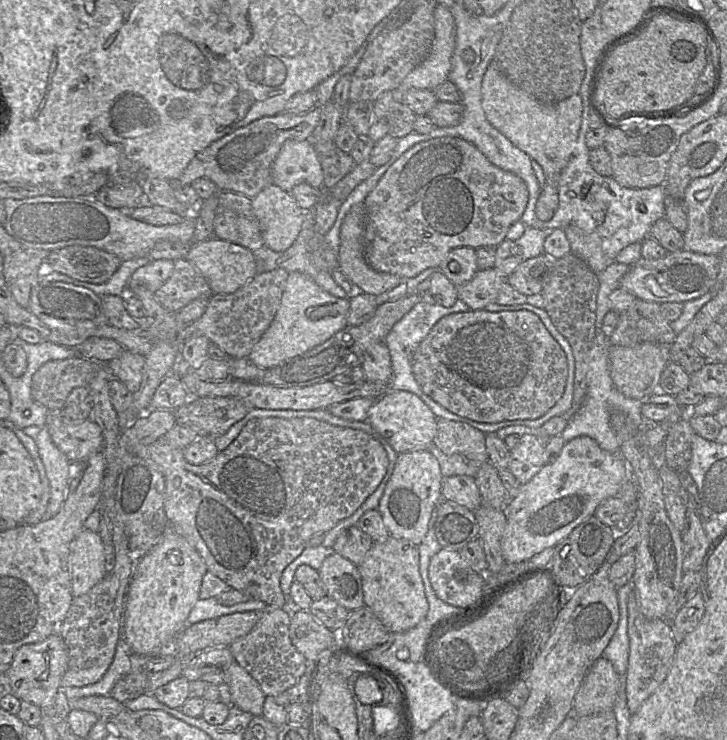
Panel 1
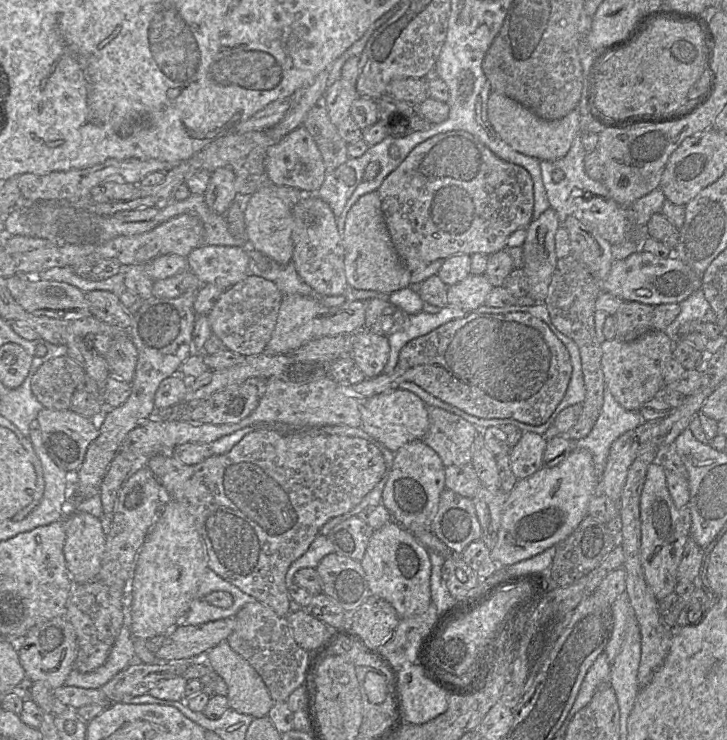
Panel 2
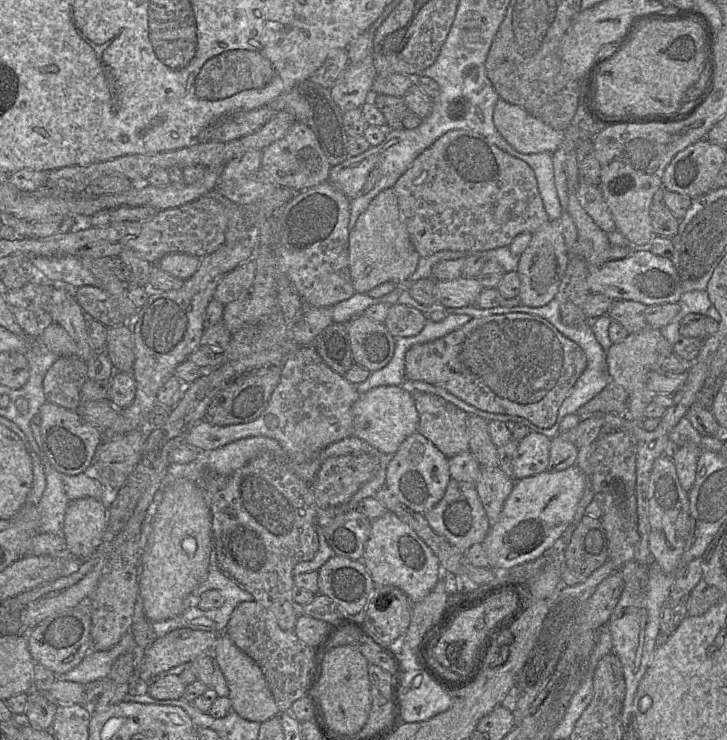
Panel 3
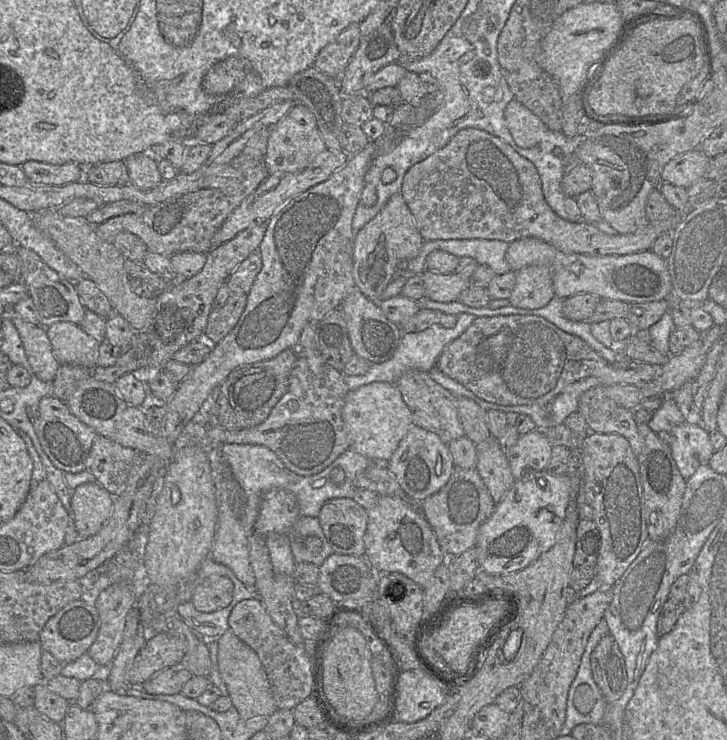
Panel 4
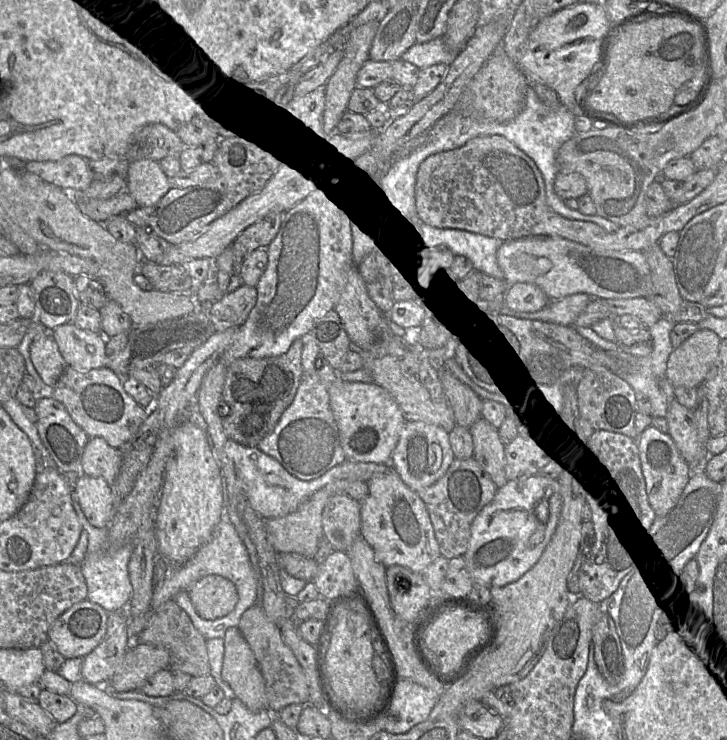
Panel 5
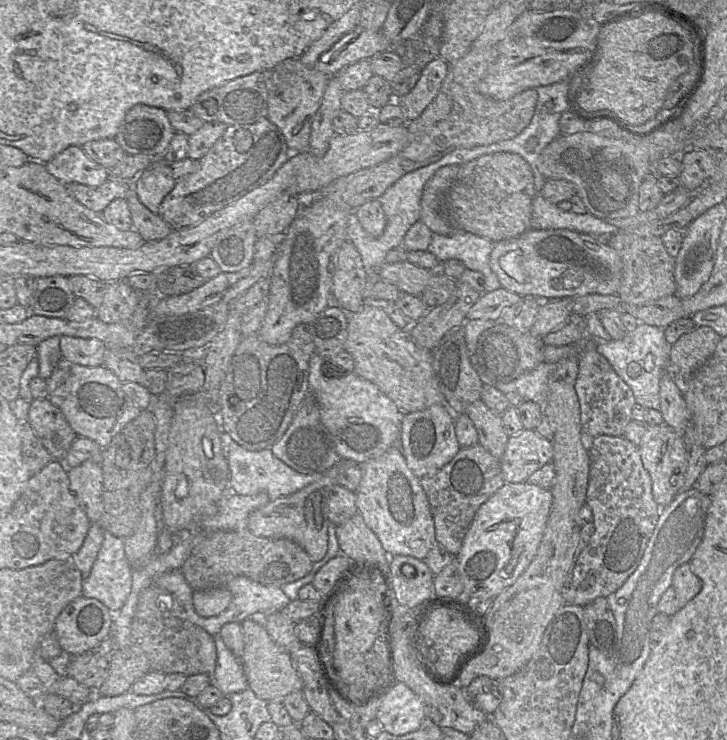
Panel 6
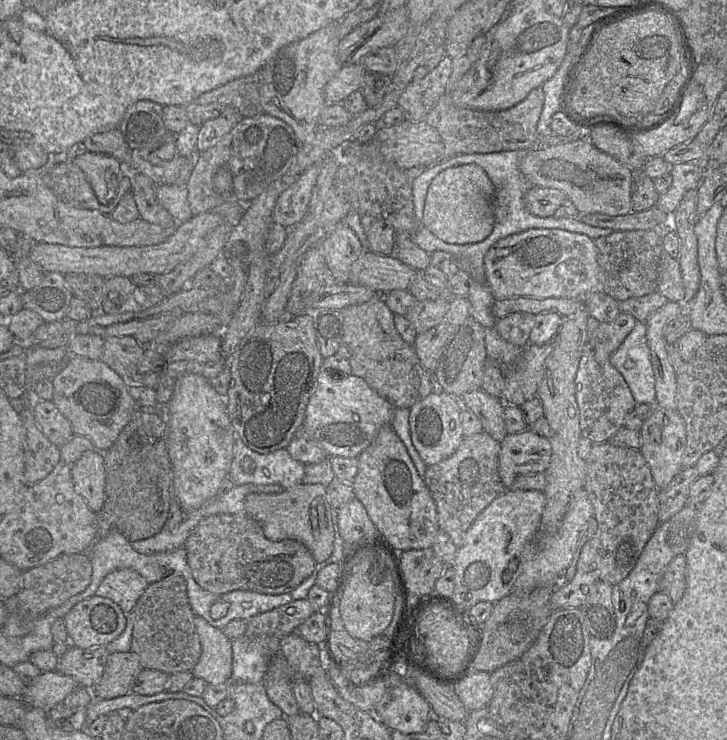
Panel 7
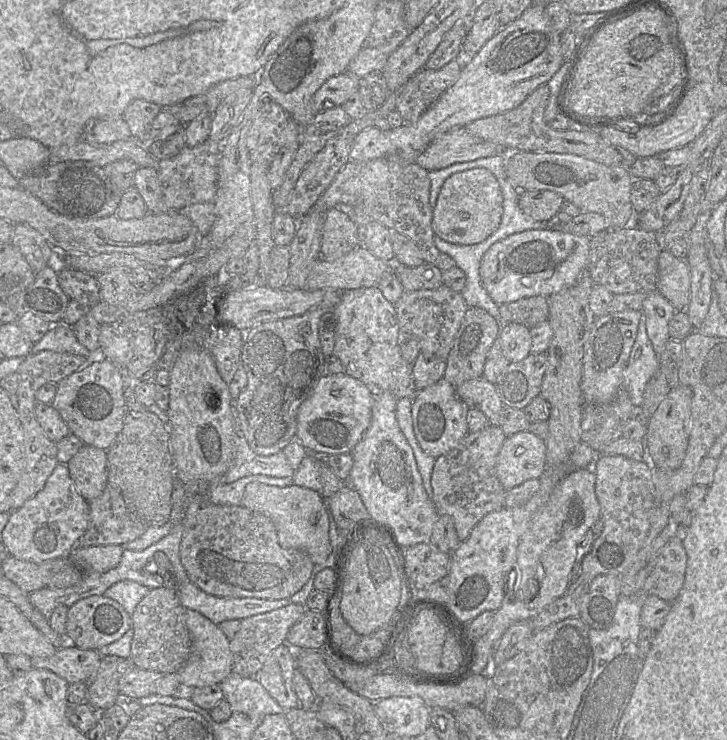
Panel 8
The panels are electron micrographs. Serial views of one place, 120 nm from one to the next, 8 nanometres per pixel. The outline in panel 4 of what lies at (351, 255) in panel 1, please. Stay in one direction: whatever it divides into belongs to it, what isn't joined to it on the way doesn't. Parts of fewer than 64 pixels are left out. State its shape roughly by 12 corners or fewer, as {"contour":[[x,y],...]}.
{"contour":[[402,193],[354,238],[355,288],[373,302],[424,239]]}

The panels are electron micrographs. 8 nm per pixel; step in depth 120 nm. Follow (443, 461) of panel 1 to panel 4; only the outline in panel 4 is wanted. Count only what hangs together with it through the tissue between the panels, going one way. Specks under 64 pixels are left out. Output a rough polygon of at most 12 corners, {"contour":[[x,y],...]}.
{"contour":[[428,372],[395,383],[412,423],[446,444],[465,436],[457,397]]}

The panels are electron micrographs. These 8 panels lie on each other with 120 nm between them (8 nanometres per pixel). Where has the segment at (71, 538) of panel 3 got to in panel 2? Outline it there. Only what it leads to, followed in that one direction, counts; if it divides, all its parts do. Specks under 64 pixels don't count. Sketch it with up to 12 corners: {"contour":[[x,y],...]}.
{"contour":[[66,517],[64,557],[74,585],[95,580],[105,539],[101,520]]}

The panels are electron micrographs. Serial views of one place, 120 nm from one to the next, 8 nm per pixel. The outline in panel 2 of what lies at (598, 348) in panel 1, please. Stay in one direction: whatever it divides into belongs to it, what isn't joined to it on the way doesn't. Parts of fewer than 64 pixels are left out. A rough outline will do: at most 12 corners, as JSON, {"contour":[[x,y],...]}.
{"contour":[[605,387],[590,433],[570,439],[571,452],[588,450],[601,476],[612,443],[644,422]]}

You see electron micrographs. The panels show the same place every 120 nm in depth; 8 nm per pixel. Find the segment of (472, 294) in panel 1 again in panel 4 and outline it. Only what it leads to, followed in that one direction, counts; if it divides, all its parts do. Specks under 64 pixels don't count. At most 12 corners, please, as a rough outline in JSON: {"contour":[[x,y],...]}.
{"contour":[[421,273],[426,297],[458,301],[470,285],[457,273]]}

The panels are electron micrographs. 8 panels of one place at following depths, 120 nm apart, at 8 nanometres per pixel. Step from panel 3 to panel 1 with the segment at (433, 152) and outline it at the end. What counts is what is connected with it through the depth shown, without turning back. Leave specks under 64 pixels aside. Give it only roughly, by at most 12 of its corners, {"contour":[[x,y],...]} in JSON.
{"contour":[[472,143],[407,150],[366,197],[365,259],[402,279],[497,247],[526,183]]}

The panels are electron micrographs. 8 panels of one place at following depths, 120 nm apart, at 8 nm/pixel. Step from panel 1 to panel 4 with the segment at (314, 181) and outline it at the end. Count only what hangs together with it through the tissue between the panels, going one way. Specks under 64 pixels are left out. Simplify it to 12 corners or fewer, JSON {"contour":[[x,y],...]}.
{"contour":[[294,105],[270,128],[270,174],[300,173],[326,149],[313,113]]}

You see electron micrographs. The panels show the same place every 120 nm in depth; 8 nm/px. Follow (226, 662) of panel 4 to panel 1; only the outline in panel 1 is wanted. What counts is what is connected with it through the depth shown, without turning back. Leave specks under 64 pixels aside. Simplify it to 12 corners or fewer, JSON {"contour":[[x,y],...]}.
{"contour":[[236,661],[224,674],[232,704],[262,715],[266,695]]}

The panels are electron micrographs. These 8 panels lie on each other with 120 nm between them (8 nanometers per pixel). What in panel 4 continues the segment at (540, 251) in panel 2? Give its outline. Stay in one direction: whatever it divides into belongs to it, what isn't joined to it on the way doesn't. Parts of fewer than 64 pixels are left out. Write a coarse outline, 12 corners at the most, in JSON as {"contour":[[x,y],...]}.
{"contour":[[550,268],[516,272],[509,302],[539,309],[554,296]]}

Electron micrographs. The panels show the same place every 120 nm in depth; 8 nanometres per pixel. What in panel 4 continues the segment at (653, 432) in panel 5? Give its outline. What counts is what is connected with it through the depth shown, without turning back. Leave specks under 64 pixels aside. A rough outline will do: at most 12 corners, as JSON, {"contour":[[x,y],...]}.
{"contour":[[638,423],[649,538],[675,528],[686,482],[664,443]]}

